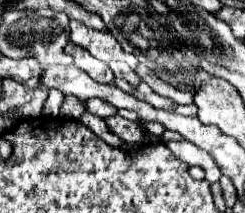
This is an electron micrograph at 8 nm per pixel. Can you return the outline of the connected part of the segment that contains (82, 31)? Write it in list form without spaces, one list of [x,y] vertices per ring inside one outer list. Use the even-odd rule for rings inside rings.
[[[71,21],[69,23],[69,41],[75,43],[75,45],[79,45],[79,47],[85,47],[93,57],[97,57],[103,63],[121,61],[129,65],[133,70],[138,65],[137,57],[125,53],[111,33],[95,31],[91,27],[85,27],[79,21]]]

